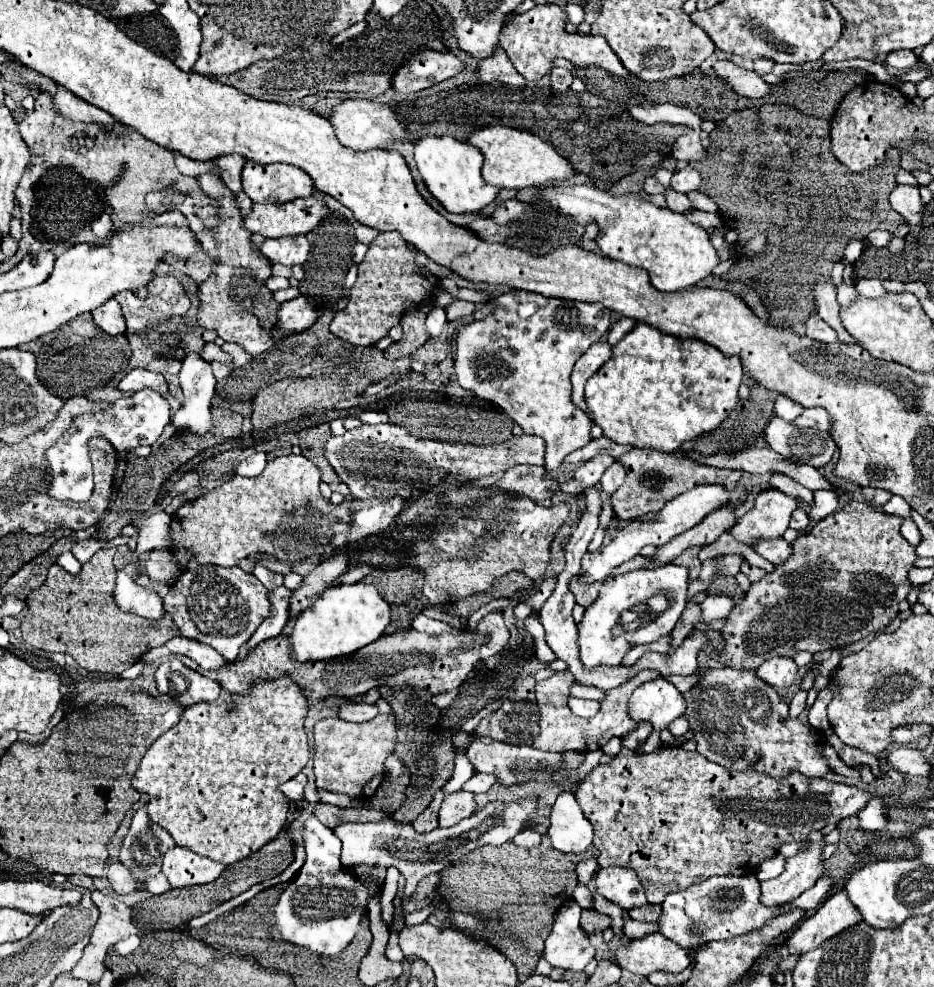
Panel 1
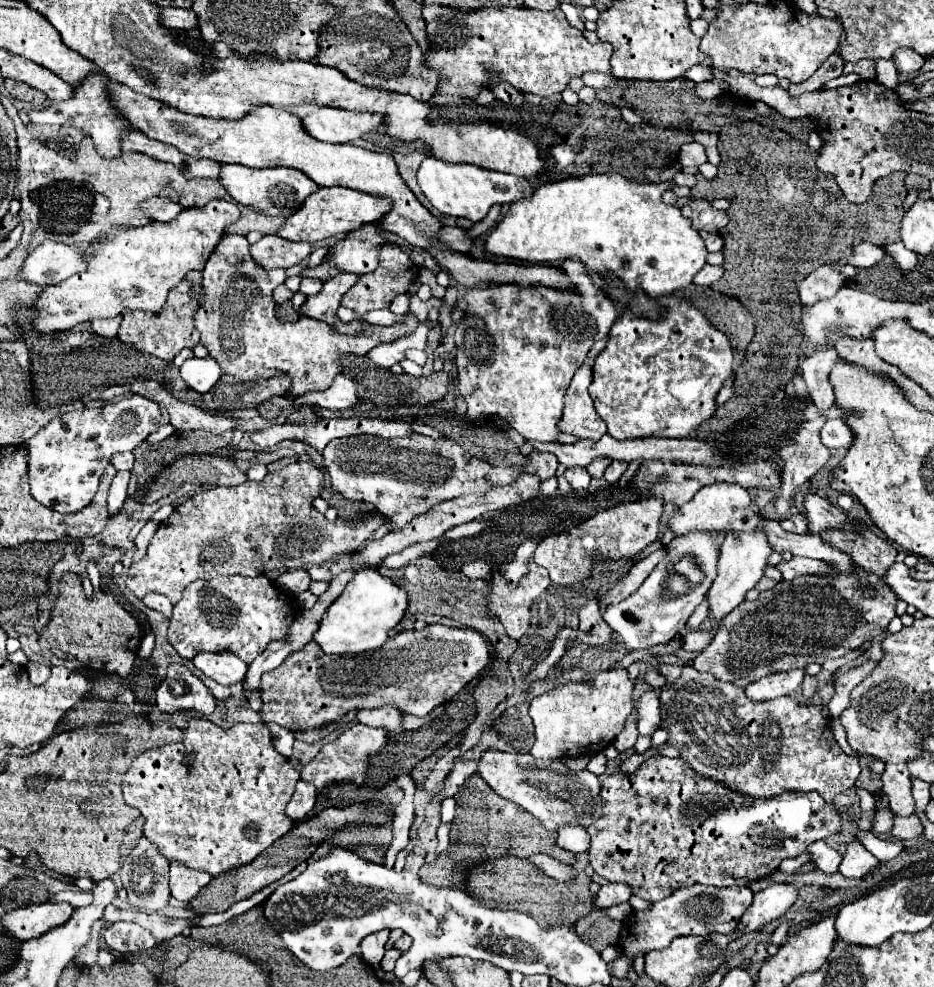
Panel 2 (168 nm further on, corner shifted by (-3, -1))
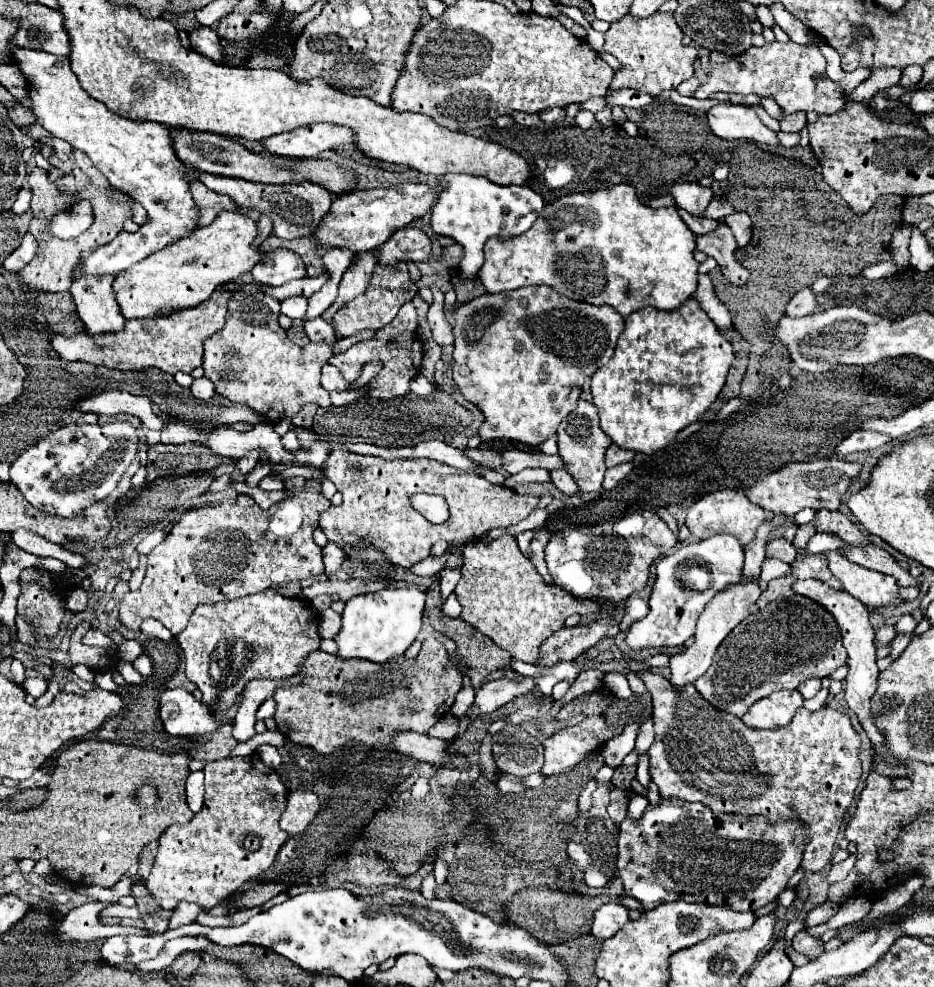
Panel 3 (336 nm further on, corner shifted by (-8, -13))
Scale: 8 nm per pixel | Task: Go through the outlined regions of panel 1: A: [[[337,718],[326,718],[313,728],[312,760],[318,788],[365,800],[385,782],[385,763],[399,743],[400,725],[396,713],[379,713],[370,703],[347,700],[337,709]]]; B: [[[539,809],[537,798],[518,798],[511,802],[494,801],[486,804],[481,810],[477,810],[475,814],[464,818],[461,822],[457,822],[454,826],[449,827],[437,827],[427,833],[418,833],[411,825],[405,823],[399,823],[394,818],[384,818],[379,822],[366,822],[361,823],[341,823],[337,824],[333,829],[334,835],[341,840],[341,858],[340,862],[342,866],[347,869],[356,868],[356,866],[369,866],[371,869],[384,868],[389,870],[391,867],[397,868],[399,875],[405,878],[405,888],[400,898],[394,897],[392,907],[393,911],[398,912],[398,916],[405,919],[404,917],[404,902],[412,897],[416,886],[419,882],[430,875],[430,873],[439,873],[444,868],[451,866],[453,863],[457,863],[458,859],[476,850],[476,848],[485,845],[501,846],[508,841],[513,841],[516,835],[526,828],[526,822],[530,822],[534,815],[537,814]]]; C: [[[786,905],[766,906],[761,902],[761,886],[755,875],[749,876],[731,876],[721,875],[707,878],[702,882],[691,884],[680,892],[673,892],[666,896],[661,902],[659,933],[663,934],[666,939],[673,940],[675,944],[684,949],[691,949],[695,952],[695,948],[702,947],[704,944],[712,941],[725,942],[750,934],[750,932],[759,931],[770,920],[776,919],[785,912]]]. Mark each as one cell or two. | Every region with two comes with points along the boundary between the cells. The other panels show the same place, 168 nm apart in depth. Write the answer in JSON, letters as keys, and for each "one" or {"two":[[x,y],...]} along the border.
{"A":{"two":[[378,713],[371,719],[361,722],[346,721],[337,717]]},"B":"one","C":"one"}

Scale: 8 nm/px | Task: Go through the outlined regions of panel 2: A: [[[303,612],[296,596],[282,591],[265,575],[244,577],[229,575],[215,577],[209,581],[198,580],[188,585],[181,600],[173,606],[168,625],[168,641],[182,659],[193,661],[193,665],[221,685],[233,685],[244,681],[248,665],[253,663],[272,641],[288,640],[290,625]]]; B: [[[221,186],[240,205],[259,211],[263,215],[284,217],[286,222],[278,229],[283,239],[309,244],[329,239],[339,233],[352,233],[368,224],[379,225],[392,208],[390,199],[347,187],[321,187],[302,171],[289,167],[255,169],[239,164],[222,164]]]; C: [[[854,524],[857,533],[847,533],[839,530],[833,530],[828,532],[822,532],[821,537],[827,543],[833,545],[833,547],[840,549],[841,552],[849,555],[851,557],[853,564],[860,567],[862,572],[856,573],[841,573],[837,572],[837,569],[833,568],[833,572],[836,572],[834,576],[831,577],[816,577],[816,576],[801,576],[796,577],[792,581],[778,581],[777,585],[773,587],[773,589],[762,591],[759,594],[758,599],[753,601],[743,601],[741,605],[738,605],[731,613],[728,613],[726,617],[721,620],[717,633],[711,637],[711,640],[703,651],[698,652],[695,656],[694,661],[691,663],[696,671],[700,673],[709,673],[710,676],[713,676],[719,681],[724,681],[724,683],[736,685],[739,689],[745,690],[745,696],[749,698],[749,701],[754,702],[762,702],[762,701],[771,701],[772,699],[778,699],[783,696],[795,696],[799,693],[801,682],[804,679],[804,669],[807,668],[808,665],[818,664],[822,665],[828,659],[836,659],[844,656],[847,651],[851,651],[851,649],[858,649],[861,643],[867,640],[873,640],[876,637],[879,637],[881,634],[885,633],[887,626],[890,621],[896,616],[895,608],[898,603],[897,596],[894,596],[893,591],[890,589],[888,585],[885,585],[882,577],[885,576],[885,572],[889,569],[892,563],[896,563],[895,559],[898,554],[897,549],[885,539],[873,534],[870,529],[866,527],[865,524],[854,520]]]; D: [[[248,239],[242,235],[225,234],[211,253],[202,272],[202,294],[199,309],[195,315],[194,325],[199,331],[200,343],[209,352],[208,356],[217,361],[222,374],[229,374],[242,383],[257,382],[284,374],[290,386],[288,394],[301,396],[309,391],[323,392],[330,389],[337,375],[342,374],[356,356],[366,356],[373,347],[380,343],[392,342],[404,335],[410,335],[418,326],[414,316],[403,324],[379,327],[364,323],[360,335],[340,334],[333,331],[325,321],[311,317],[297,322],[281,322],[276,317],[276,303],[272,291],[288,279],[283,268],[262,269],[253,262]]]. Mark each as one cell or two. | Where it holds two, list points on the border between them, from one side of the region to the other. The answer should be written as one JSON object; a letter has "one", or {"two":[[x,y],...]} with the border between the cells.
{"A":{"two":[[193,660],[199,652],[227,651],[233,652],[247,666]]},"B":{"two":[[319,188],[311,193],[293,214],[286,218]]},"C":{"two":[[803,670],[801,668],[792,668],[787,671],[772,672],[751,682],[744,689]]},"D":"one"}

